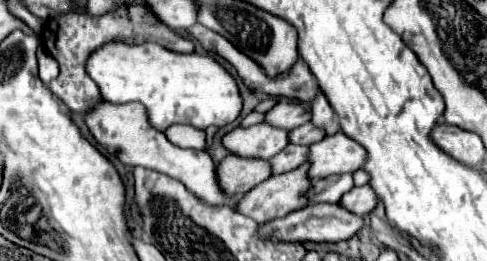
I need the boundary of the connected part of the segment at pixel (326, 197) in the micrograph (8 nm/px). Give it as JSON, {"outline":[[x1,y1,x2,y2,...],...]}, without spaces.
{"outline":[[349,173,331,175,315,181,311,185,311,201,309,203,337,203,343,193,353,187,353,177]]}

